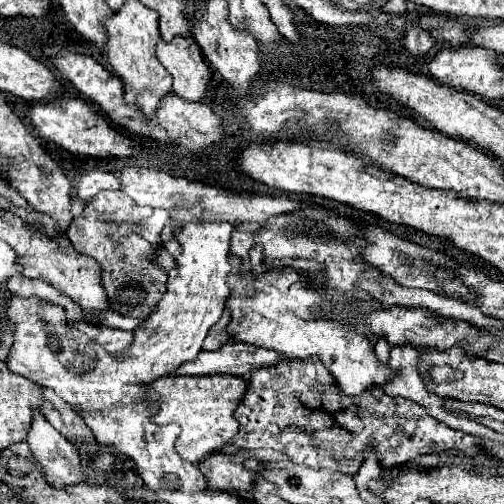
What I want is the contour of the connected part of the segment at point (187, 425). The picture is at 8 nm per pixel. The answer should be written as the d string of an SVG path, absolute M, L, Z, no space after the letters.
M205 375L205 377L161 377L153 383L141 385L147 391L155 391L159 397L159 409L157 413L151 417L151 421L155 421L155 425L169 425L169 423L177 423L181 427L181 435L175 441L175 451L181 459L191 461L195 459L195 463L199 463L205 455L221 449L225 443L229 443L235 433L239 431L239 423L233 417L235 407L241 403L243 393L247 391L247 381L243 377L233 377L233 375Z

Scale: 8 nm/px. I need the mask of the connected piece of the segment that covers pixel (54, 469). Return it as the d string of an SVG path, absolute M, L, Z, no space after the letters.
M35 411L27 443L47 473L47 483L53 487L69 487L83 481L81 473L87 471L87 463L81 453L57 429L53 429L39 411Z

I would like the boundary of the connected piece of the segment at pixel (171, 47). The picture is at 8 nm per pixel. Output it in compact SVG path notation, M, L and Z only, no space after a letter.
M173 39L171 43L159 41L159 61L173 77L173 91L185 101L197 103L205 99L209 67L193 39Z

